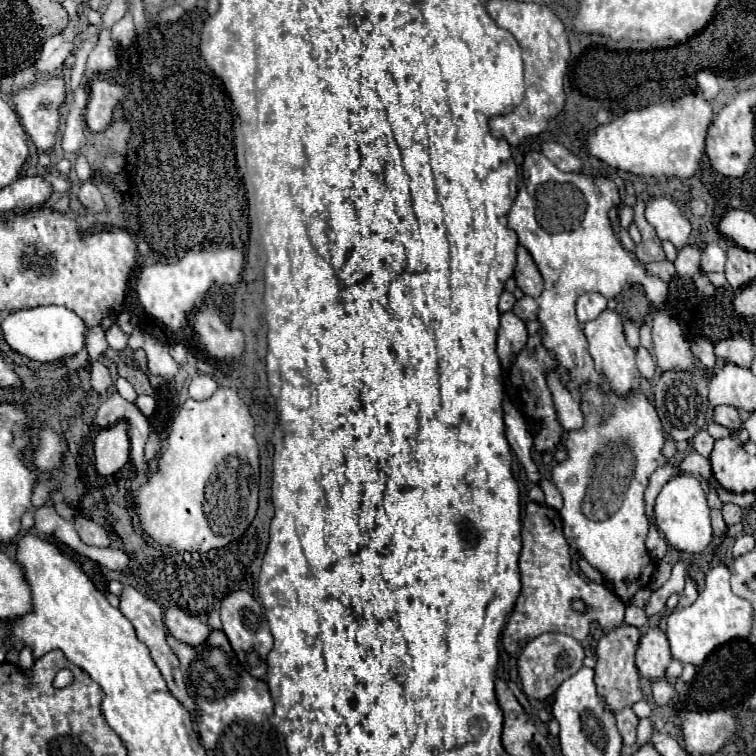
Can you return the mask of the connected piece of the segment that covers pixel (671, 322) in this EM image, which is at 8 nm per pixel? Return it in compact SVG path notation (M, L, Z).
M656 311L652 321L654 355L658 367L662 371L694 371L696 357L692 355L688 339L678 321L662 311Z

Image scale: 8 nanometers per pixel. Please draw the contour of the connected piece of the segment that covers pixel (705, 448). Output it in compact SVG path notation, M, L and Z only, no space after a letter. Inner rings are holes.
M704 429L704 431L698 431L696 437L692 439L692 447L694 447L694 451L698 451L698 453L704 455L704 457L710 455L710 451L712 451L712 443L714 443L714 439L708 435L706 429Z

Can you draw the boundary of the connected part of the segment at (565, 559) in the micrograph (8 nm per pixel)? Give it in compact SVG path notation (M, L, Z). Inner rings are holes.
M540 503L526 505L526 515L522 521L520 581L522 581L520 595L502 631L502 645L506 653L512 657L518 657L518 649L524 649L528 641L536 639L536 635L542 633L564 633L582 643L588 637L588 627L592 621L602 619L602 627L606 631L616 629L624 623L626 605L606 587L586 581L576 571L572 571L570 547L562 533L560 513L548 505ZM574 597L580 597L586 605L590 605L590 611L584 615L572 611L570 601Z

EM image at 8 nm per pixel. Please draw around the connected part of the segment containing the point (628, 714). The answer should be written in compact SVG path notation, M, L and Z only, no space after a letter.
M630 707L616 713L616 727L624 739L624 745L636 743L636 725L638 725L638 717L632 713Z

